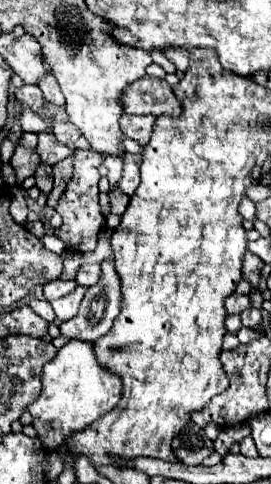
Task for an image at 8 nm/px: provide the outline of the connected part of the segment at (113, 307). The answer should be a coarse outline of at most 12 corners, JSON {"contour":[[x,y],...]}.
{"contour":[[113,260],[87,288],[79,314],[59,326],[67,338],[95,342],[121,308]]}

